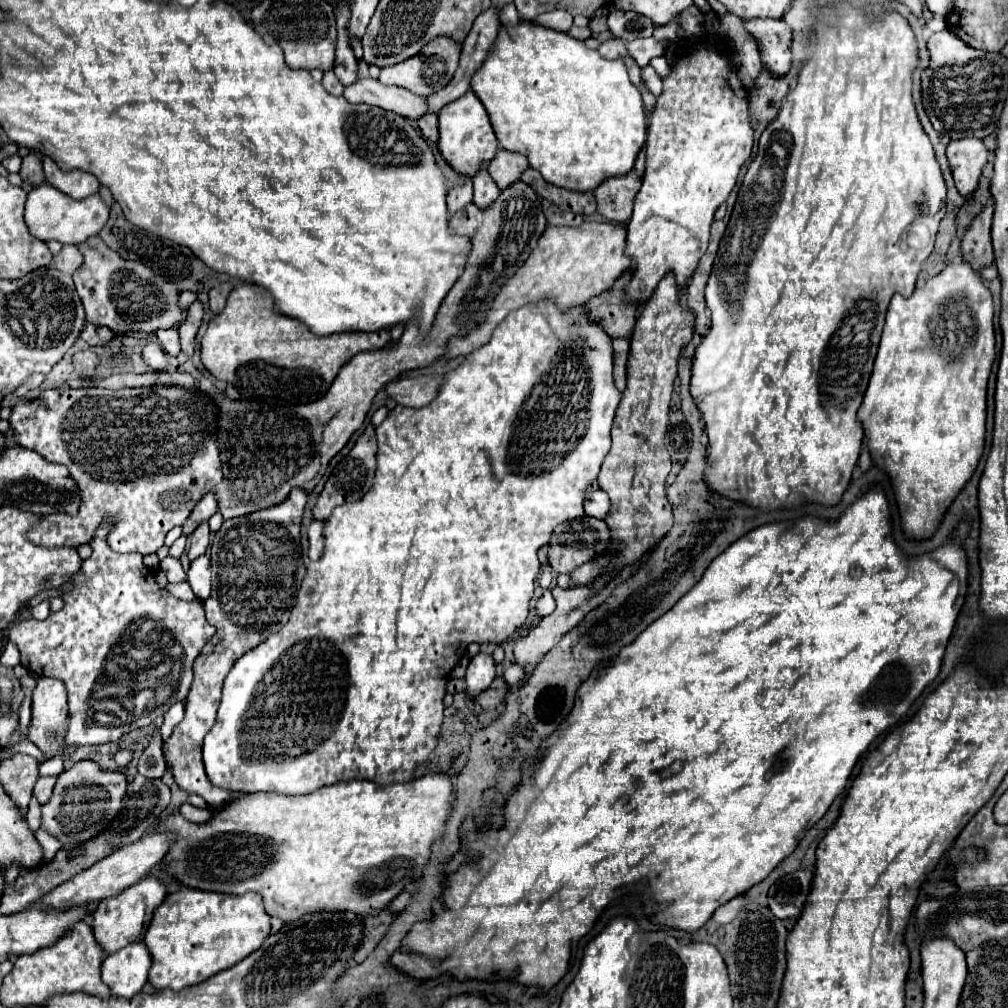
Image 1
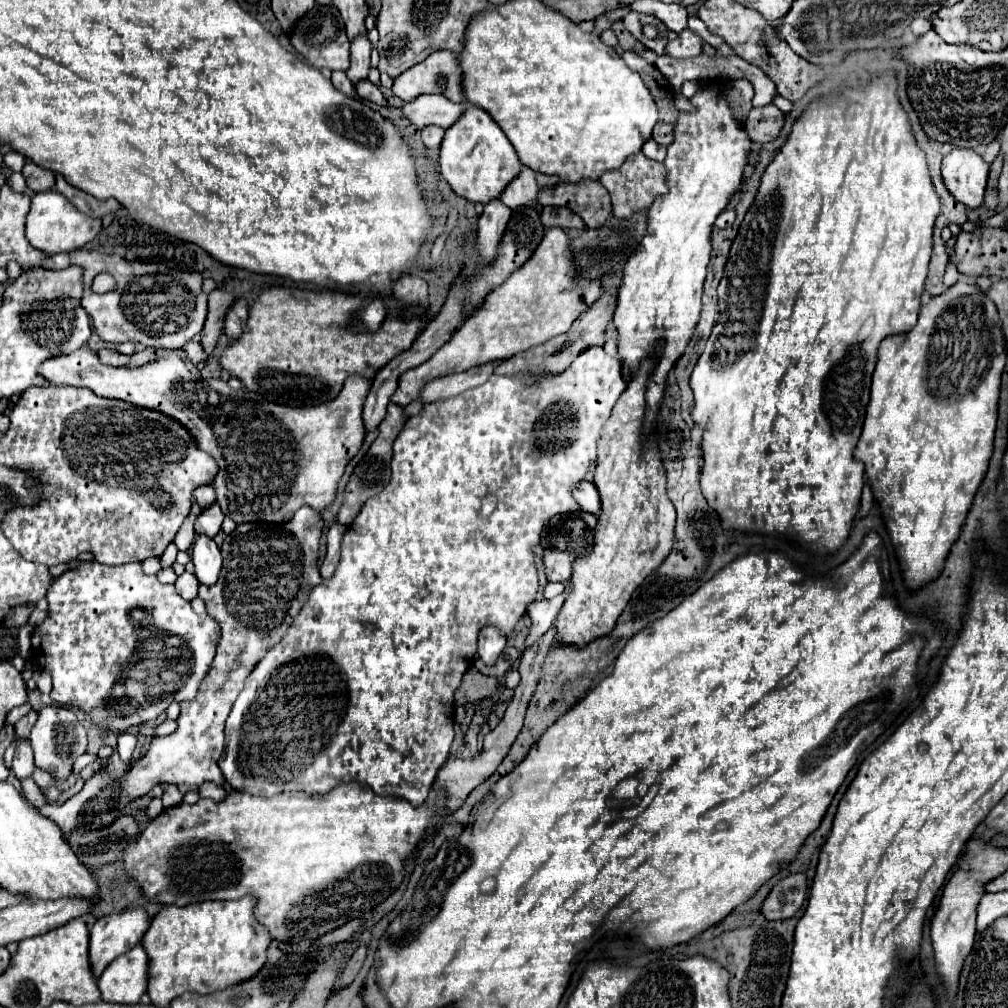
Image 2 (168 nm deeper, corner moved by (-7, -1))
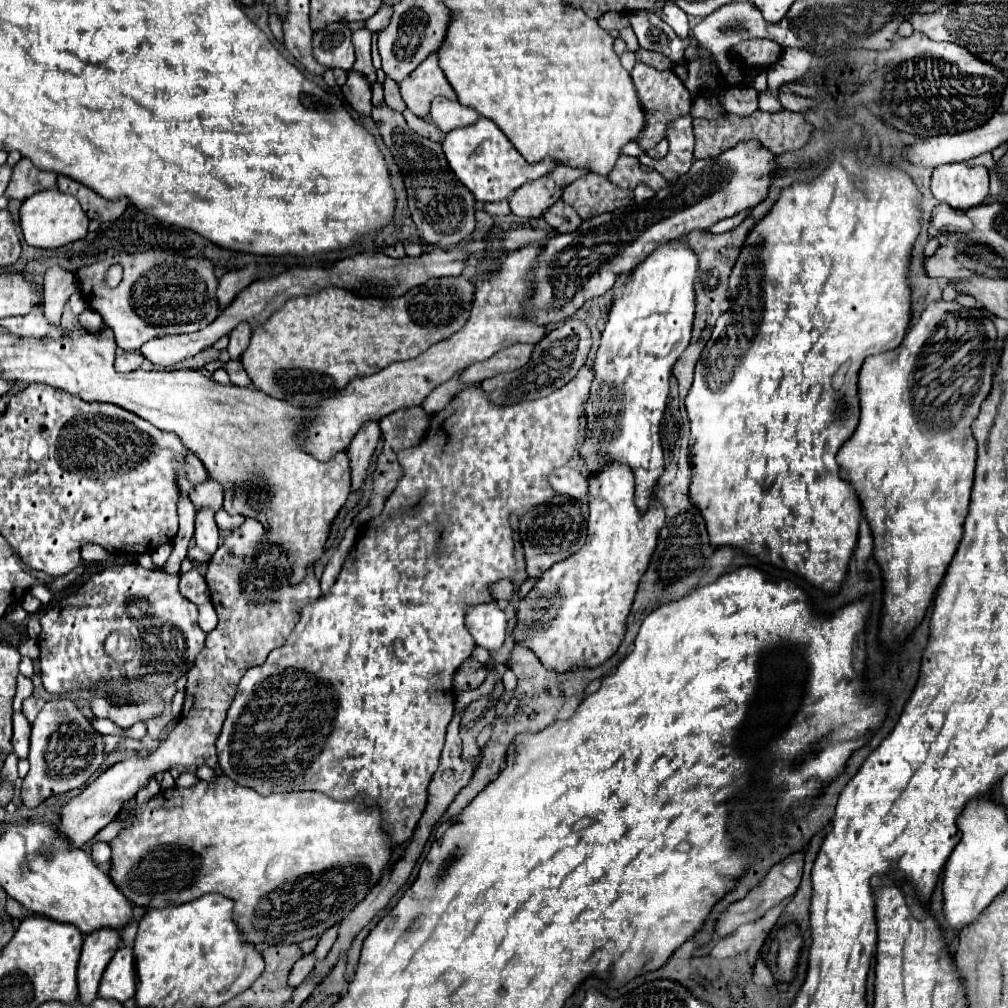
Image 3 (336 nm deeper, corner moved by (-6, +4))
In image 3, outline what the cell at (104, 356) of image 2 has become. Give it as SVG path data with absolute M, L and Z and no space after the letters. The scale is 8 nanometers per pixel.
M134 351L134 353L120 353L120 355L116 357L114 367L116 367L120 373L130 373L130 371L142 367L142 361L144 361L144 357L142 357L138 351Z

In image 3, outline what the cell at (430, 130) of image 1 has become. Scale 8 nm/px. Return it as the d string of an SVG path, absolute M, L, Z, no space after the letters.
M406 109L402 115L404 115L408 127L410 127L414 133L418 133L418 135L430 139L430 141L440 141L440 139L442 139L442 131L440 131L432 121L428 121L428 119L420 119L420 117L412 115L408 109Z

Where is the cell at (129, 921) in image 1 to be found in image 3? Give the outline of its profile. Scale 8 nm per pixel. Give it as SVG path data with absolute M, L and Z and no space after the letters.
M98 929L86 935L82 945L82 955L78 963L78 987L80 1003L92 1003L98 997L98 985L106 963L112 959L120 943L120 933L116 929Z

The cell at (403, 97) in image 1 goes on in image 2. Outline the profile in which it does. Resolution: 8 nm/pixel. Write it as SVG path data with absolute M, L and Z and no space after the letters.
M421 94L411 102L403 102L401 112L411 124L437 124L449 128L465 110L465 104L455 104L441 94Z

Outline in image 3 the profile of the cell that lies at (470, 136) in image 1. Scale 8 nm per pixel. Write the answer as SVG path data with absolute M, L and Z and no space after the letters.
M480 117L470 127L450 131L444 137L442 147L460 183L466 185L472 191L472 195L484 203L508 199L512 191L516 191L524 183L530 183L530 179L540 179L542 175L548 175L548 171L552 171L552 167L558 165L556 159L542 159L540 163L534 163L534 165L526 163L524 157L506 139L506 135L486 117Z

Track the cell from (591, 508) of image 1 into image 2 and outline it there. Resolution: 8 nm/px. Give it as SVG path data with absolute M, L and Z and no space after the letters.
M583 480L579 486L573 488L573 496L585 512L595 514L595 516L601 512L601 496L597 494L597 488L593 482Z

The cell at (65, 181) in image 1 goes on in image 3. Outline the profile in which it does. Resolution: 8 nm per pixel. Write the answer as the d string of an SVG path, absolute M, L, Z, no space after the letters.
M58 175L58 189L68 195L74 195L80 201L84 213L90 219L96 219L100 223L116 221L128 207L126 197L120 197L116 201L108 201L108 199L96 195L96 191L92 191L90 187L84 187L82 183L78 183L66 175Z

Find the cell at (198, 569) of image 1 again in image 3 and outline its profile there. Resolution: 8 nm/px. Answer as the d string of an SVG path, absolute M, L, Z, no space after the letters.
M196 511L194 539L196 545L210 555L218 549L218 527L214 521L214 511Z

